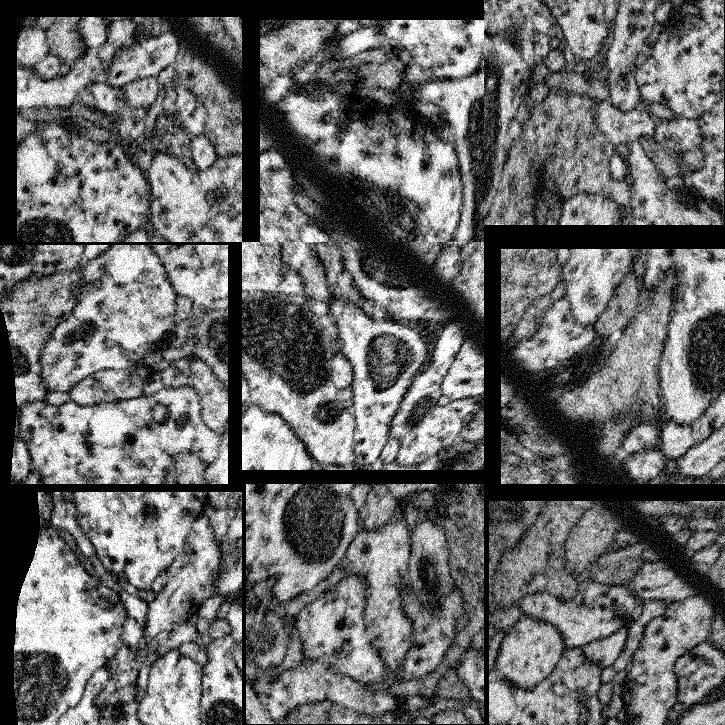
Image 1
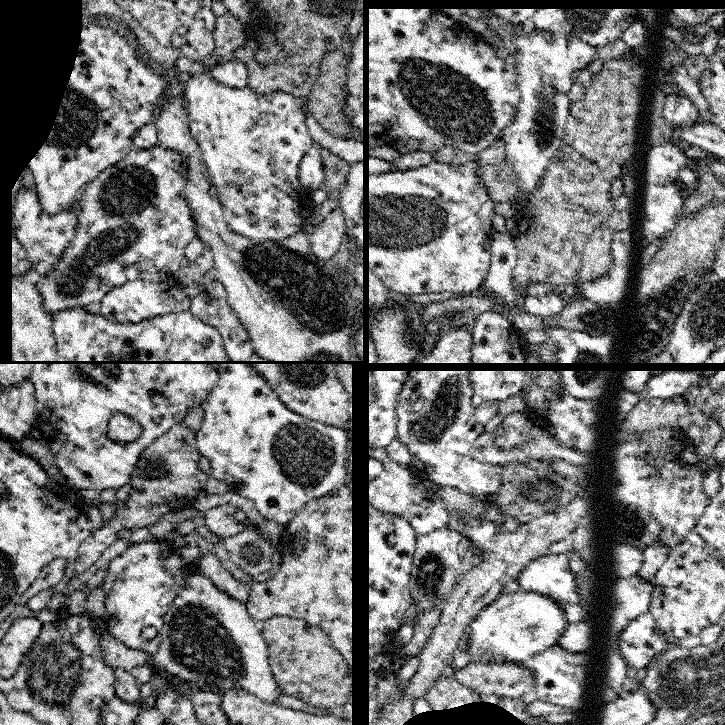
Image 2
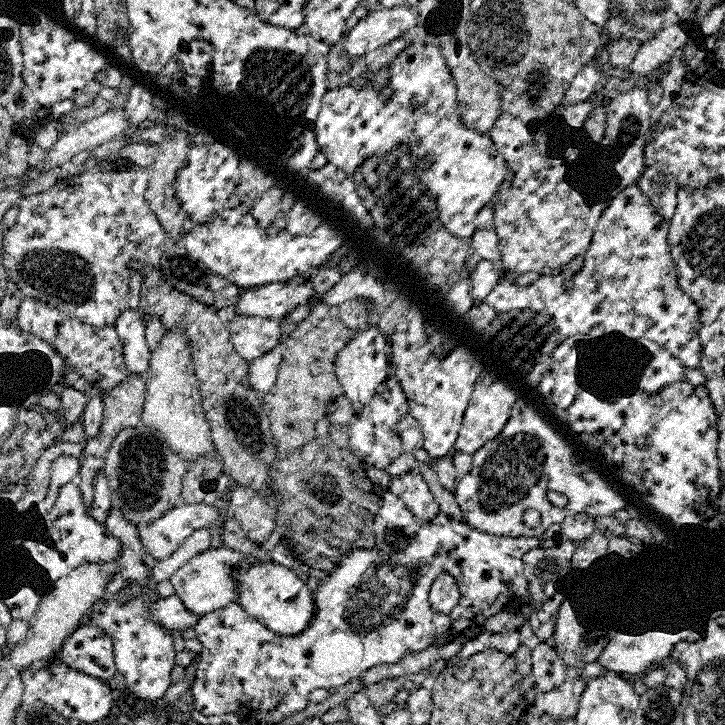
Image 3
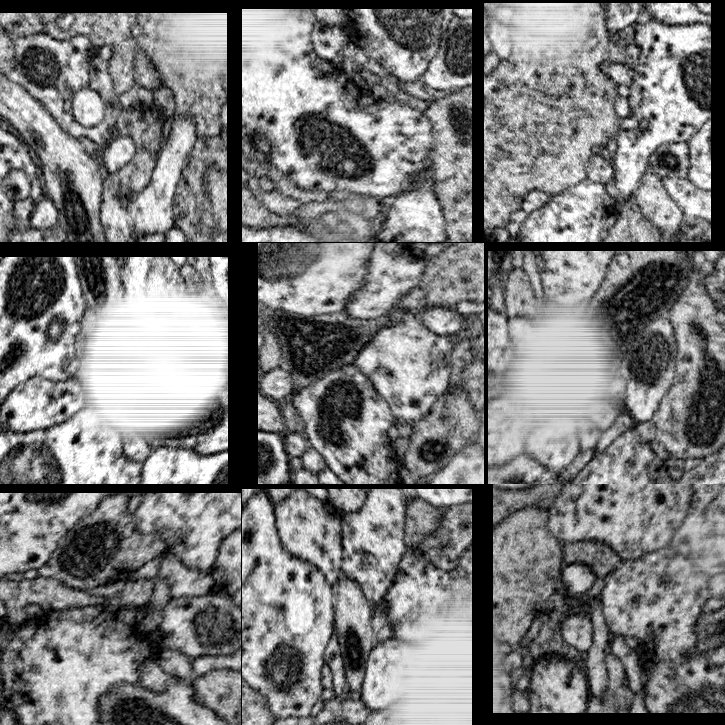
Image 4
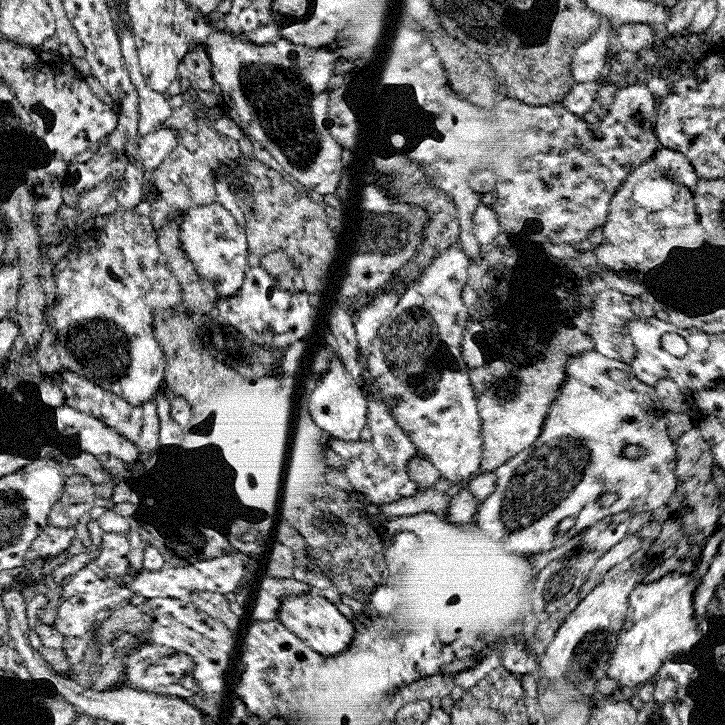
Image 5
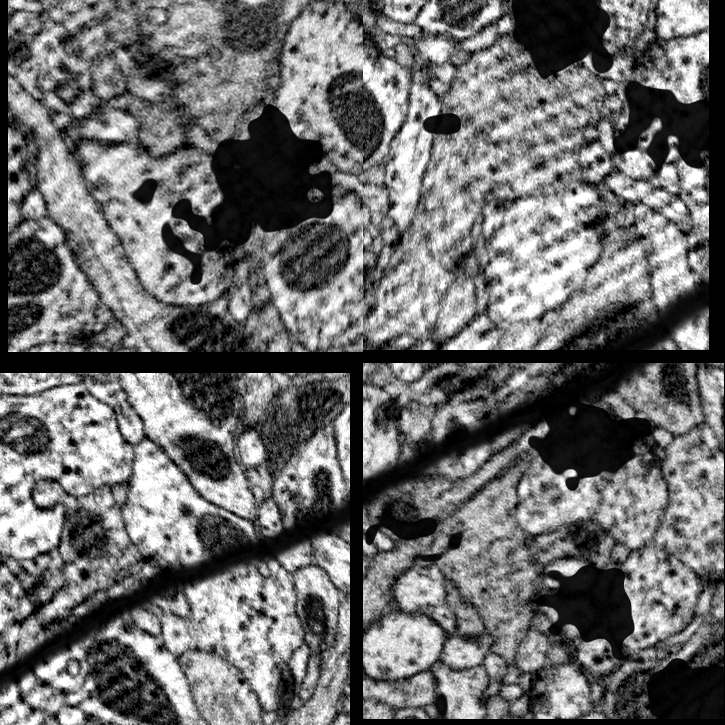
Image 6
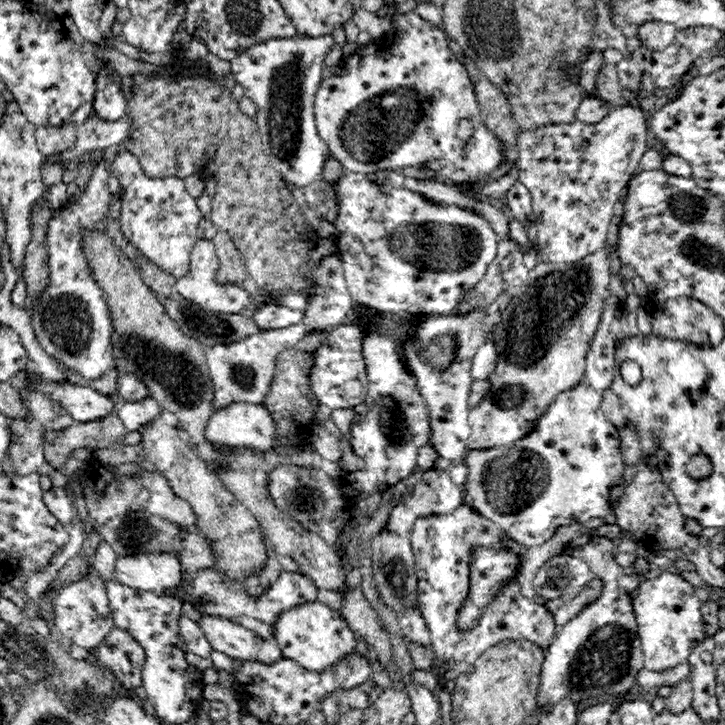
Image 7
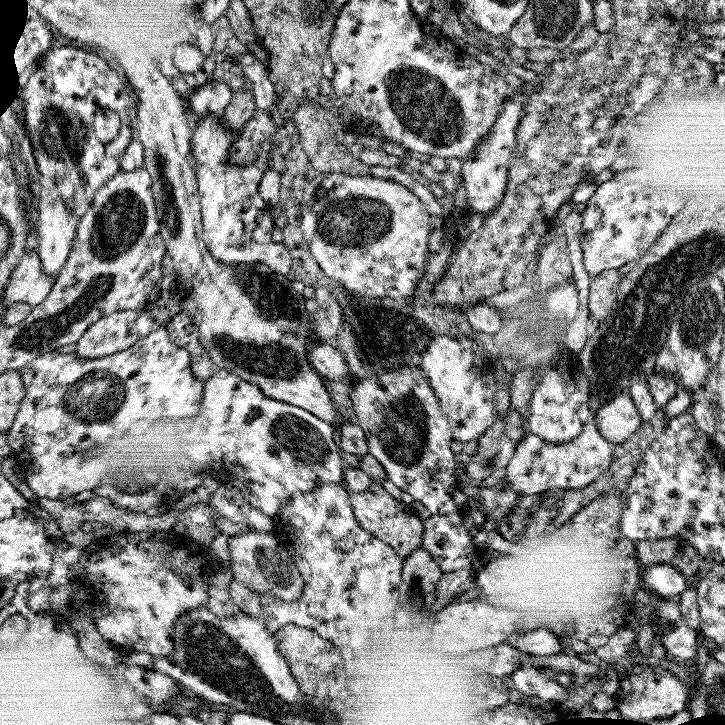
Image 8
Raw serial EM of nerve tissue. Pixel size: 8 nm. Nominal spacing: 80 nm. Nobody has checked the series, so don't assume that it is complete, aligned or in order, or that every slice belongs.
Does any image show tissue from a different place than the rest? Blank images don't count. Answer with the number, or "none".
none

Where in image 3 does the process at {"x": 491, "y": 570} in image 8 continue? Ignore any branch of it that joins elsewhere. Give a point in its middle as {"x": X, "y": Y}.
{"x": 205, "y": 583}

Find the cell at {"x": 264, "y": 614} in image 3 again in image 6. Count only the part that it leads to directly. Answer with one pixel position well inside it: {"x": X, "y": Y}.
{"x": 404, "y": 642}

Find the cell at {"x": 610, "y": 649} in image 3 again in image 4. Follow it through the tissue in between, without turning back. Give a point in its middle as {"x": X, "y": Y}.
{"x": 62, "y": 659}

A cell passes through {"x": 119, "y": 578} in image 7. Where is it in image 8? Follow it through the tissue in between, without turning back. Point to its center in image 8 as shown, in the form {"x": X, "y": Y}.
{"x": 664, "y": 580}

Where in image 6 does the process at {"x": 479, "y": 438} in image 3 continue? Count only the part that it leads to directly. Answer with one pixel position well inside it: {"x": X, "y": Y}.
{"x": 184, "y": 395}

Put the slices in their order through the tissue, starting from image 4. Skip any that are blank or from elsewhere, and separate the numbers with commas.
4, 8, 6, 2, 7, 1, 5, 3

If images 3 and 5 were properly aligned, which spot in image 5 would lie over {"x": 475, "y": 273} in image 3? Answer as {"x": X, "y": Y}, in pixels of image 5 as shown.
{"x": 473, "y": 225}

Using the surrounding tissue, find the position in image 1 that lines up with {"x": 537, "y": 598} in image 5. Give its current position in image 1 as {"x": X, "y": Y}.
{"x": 278, "y": 647}

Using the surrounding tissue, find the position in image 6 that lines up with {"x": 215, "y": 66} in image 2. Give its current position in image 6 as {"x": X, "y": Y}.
{"x": 95, "y": 116}

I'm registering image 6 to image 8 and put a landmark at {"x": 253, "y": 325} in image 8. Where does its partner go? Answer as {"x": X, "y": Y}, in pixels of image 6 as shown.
{"x": 182, "y": 406}

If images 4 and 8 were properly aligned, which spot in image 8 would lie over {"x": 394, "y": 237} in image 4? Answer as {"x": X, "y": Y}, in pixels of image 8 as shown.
{"x": 468, "y": 210}

